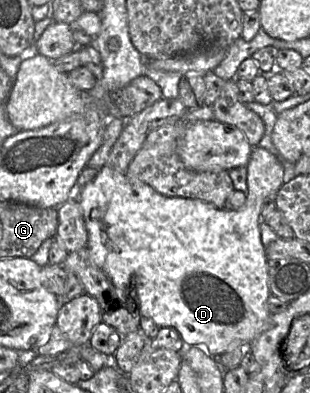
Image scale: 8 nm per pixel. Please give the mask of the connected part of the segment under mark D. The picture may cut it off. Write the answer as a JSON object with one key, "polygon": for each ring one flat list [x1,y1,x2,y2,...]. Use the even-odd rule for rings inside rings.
{"polygon":[[259,145,252,148,249,161,245,166,247,169,247,194,245,204,238,210,228,211,201,201,199,199,184,197,164,196,152,187,137,179,131,179,126,174,120,173,111,167,104,165,96,177,87,183,80,191,77,198,83,214,85,227,88,233,86,247,94,264,102,270,113,284,116,298,120,303,126,303,127,295,134,299,138,306,141,317,150,318,159,328,172,327,176,329,184,344,197,346,205,349,212,357,219,358,227,351,233,350,242,344,251,344,262,332,270,327,271,314,267,308,267,300,271,296,268,287,268,267,265,247,261,241,260,234,260,211,264,200,274,196,283,185,284,169,280,159]]}

